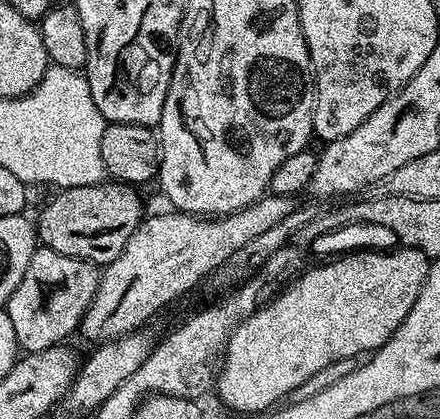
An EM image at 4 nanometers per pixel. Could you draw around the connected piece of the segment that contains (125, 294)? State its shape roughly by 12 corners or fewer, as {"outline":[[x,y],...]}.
{"outline":[[293,198],[233,214],[146,217],[100,271],[79,334],[144,327]]}

